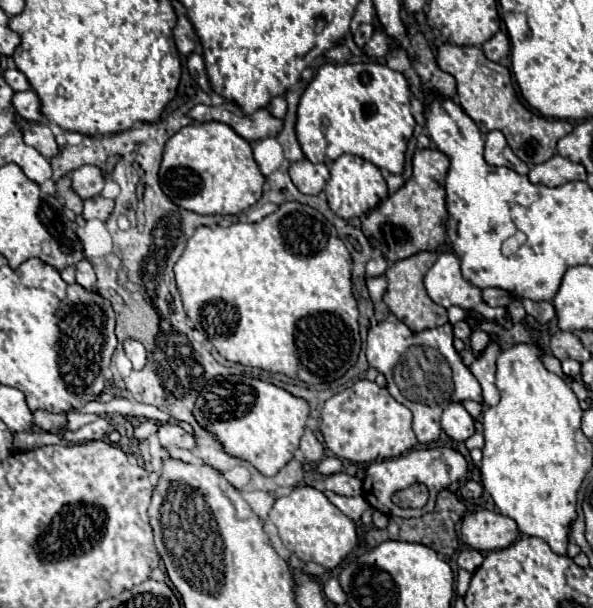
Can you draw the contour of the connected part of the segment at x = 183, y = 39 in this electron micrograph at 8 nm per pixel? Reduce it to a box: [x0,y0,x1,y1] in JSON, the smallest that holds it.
[173,16,197,56]

